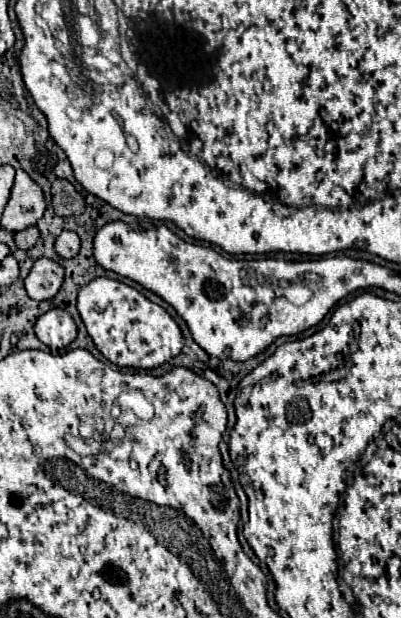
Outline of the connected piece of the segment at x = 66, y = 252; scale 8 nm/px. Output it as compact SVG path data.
M62 231L62 235L58 235L58 239L54 243L54 251L62 259L76 257L78 251L80 251L80 237L74 231Z

